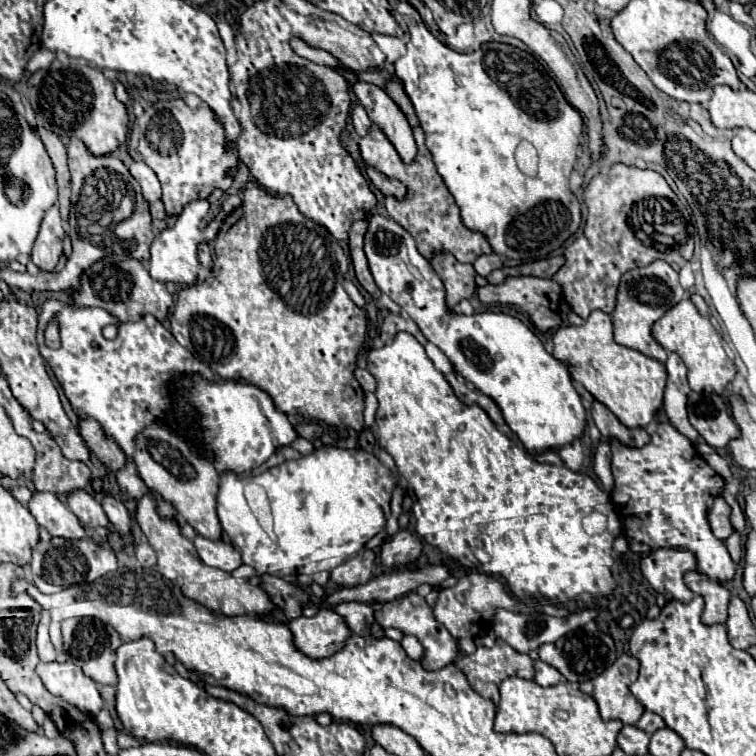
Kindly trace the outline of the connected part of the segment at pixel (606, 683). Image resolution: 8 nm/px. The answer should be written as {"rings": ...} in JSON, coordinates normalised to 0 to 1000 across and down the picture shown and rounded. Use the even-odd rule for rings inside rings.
{"rings":[[[821,866],[792,896],[769,903],[766,911],[790,927],[798,954],[819,951],[824,959],[843,959],[853,940],[832,914],[832,903],[843,898],[843,888],[843,872],[835,866]]]}

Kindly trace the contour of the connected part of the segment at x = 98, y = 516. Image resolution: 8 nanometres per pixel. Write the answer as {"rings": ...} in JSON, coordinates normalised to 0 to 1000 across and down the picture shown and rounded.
{"rings":[[[104,647],[91,652],[89,657],[89,671],[102,681],[107,694],[112,700],[126,700],[126,697],[142,697],[144,687],[134,671],[134,665],[115,649]]]}

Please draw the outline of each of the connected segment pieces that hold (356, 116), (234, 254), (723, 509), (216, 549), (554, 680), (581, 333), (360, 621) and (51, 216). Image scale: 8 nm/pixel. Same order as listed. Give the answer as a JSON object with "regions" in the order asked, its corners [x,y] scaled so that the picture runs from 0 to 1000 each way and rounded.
{"regions":[[[[472,136],[472,139],[467,142],[464,157],[467,157],[467,168],[470,168],[470,173],[472,173],[475,181],[483,179],[483,173],[488,173],[488,168],[493,168],[493,163],[491,163],[491,157],[485,155],[483,144],[478,142],[478,136]]],[[[332,247],[324,250],[324,261],[321,269],[313,279],[308,279],[303,284],[303,290],[298,290],[287,316],[284,316],[284,353],[279,358],[279,366],[271,369],[269,374],[258,374],[250,380],[242,380],[234,390],[234,401],[231,401],[231,411],[226,417],[226,440],[229,446],[250,464],[255,467],[258,475],[269,478],[271,483],[276,483],[292,501],[308,501],[308,504],[319,504],[319,507],[329,507],[337,509],[343,515],[348,515],[364,533],[364,541],[372,546],[385,546],[385,549],[401,549],[406,554],[419,554],[419,557],[430,557],[433,562],[448,562],[448,565],[464,565],[470,570],[478,570],[480,562],[480,538],[481,517],[475,512],[467,492],[470,491],[470,478],[472,478],[472,467],[483,451],[483,440],[485,440],[485,417],[480,409],[475,409],[462,390],[454,382],[454,361],[459,358],[459,340],[454,335],[454,329],[448,327],[448,321],[435,311],[435,306],[430,306],[430,300],[419,300],[419,295],[403,290],[396,276],[390,274],[388,263],[382,261],[366,261],[351,250],[343,247]]],[[[948,657],[943,665],[943,673],[938,676],[938,692],[940,692],[943,708],[954,716],[959,716],[972,702],[964,689],[964,681],[967,681],[967,671],[959,665],[956,657]]],[[[261,708],[255,713],[255,721],[258,721],[263,737],[269,739],[269,745],[274,745],[276,750],[308,755],[319,747],[319,731],[298,716],[279,716],[279,713]]],[[[713,872],[708,874],[708,903],[713,903],[716,909],[729,909],[737,906],[739,901],[745,901],[745,893],[737,885]]],[[[784,411],[769,433],[739,433],[729,443],[731,472],[750,480],[755,496],[769,507],[792,533],[798,533],[827,565],[856,565],[869,538],[877,536],[882,491],[877,480],[853,472],[851,467],[816,456],[811,451],[808,417]]],[[[451,798],[443,803],[443,811],[448,811],[462,835],[470,840],[480,840],[488,843],[491,827],[493,827],[493,806],[483,798]]],[[[70,271],[54,292],[54,303],[52,303],[52,311],[49,311],[46,327],[44,327],[44,348],[52,356],[57,356],[57,358],[73,356],[73,351],[78,348],[78,340],[83,335],[83,313],[86,313],[83,292],[78,287],[75,271]]]]}

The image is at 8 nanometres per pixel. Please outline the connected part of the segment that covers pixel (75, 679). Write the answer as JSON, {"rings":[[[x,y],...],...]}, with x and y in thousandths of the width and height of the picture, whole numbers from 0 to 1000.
{"rings":[[[52,877],[46,888],[67,919],[81,922],[104,940],[128,948],[128,943],[136,938],[128,903],[118,898],[99,877]]]}

